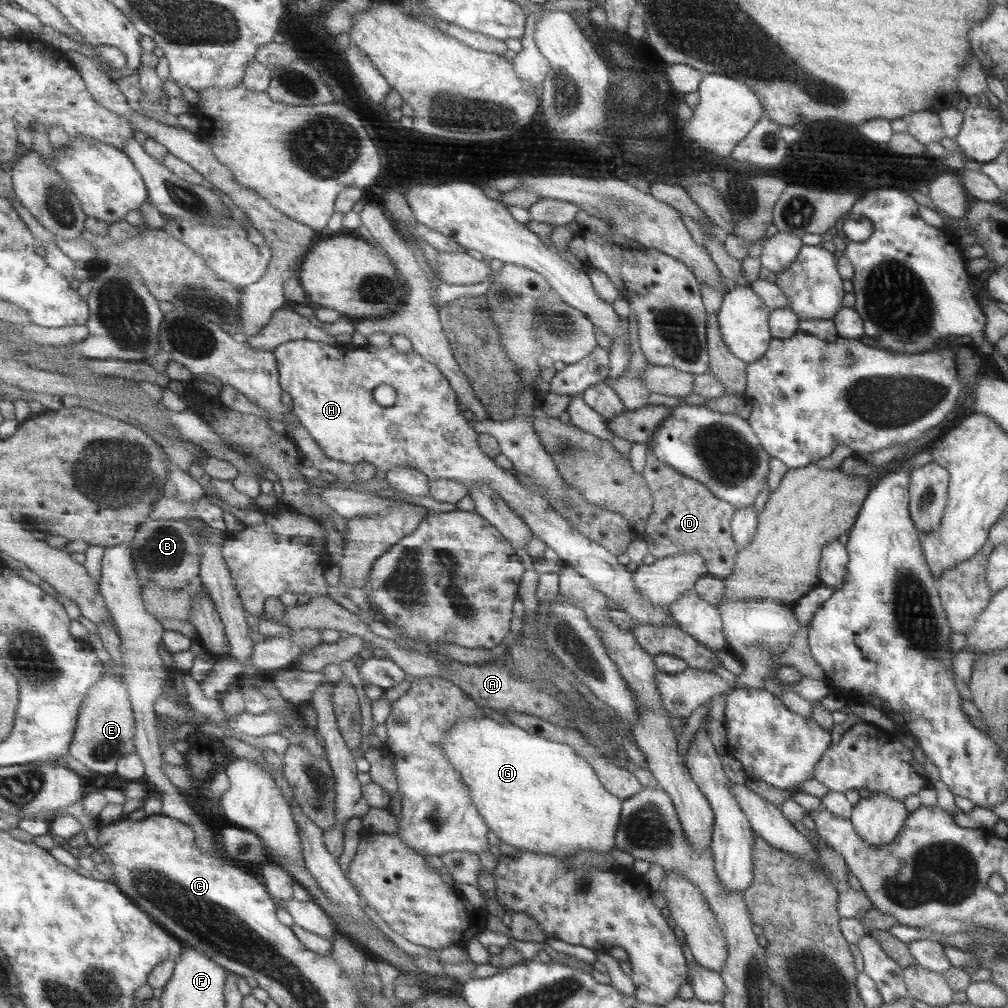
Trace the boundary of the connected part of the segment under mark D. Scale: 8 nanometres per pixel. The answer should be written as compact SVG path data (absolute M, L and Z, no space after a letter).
M646 448L645 467L641 473L652 497L652 512L646 519L642 540L655 559L675 554L701 554L707 573L719 579L729 576L735 567L737 549L730 528L734 507L714 498L701 482L687 478L659 462Z

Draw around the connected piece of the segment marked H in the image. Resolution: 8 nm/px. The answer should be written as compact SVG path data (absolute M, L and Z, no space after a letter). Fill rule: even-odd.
M299 339L281 344L274 352L279 362L282 387L294 398L292 404L294 413L330 458L353 465L366 461L373 464L377 470L386 473L398 468L415 468L427 474L430 481L441 478L456 480L466 484L469 490L475 484L491 486L562 561L569 562L603 595L613 599L615 604L621 607L621 611L629 614L636 624L659 626L669 619L674 620L670 614L666 615L661 607L649 605L638 594L639 588L635 586L633 574L625 568L625 565L617 562L616 555L598 543L591 542L572 526L565 516L555 511L547 499L525 487L518 480L515 470L503 470L495 464L491 455L482 449L480 434L471 428L469 420L463 416L463 411L459 408L458 394L446 374L443 374L435 363L423 358L423 355L417 353L414 348L405 353L399 352L391 344L389 347L367 344L358 348ZM381 384L390 385L396 391L395 403L389 407L381 406L373 398L373 390Z

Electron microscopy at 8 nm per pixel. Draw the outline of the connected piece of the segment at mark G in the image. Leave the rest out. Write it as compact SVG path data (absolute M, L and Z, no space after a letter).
M467 718L447 731L442 750L463 774L490 830L515 849L567 858L579 850L599 854L615 848L622 800L605 790L573 746L533 736L513 723Z

